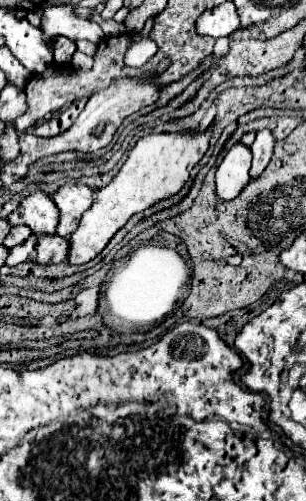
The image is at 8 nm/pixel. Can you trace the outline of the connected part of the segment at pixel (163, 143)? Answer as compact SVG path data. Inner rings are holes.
M211 129L205 131L179 131L179 133L159 133L141 137L129 151L127 161L109 185L95 191L95 201L87 213L83 213L77 231L71 235L69 243L69 263L87 263L103 251L109 239L129 221L131 215L149 209L161 199L167 199L187 183L191 169L205 155L211 139Z

